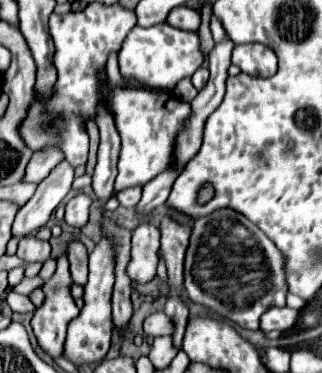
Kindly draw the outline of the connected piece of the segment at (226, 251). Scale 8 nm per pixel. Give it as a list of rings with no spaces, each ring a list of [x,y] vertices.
[[[229,208],[195,220],[185,256],[183,286],[193,302],[249,330],[259,328],[259,318],[269,308],[285,306],[287,294],[283,258],[273,242],[243,214]]]

